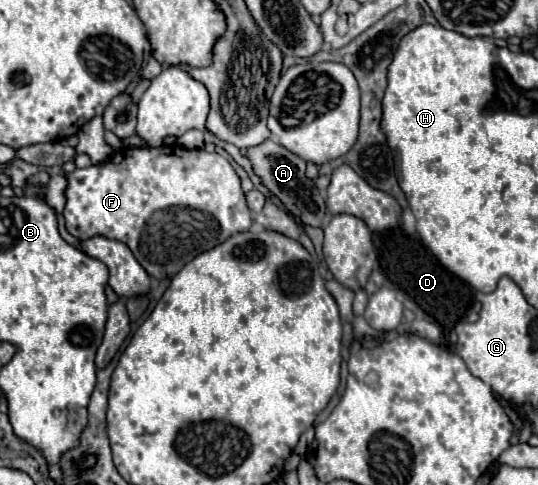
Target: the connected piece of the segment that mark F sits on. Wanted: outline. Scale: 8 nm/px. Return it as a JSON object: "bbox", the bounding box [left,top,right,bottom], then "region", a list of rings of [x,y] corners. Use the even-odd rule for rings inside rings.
{"bbox":[64,145,252,279],"region":[[[180,145],[142,149],[124,147],[102,165],[74,169],[72,173],[64,173],[64,177],[68,181],[64,189],[66,229],[76,239],[104,235],[108,239],[124,241],[132,249],[138,263],[154,279],[172,277],[188,261],[224,243],[228,237],[246,231],[252,223],[244,193],[240,193],[240,179],[232,165],[222,155],[208,153],[204,149],[184,149]]]}

